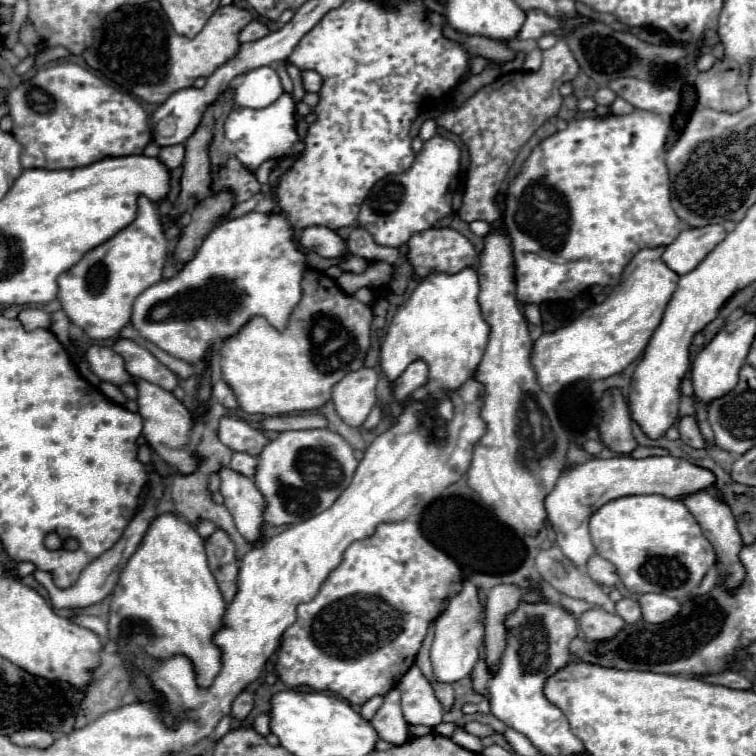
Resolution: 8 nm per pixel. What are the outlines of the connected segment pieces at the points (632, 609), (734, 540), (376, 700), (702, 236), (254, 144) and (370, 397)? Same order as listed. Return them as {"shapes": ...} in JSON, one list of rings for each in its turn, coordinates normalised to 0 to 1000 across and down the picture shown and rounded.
{"shapes":[[[[823,791],[820,796],[815,796],[815,812],[823,815],[825,823],[844,823],[844,820],[849,820],[847,802],[836,791]]],[[[929,648],[929,651],[918,651],[913,656],[902,656],[899,659],[907,672],[915,677],[915,683],[921,685],[921,690],[926,693],[931,709],[939,714],[939,720],[944,722],[947,728],[947,735],[950,735],[950,746],[952,746],[952,765],[958,767],[958,772],[963,778],[971,778],[981,770],[984,765],[984,751],[979,749],[976,743],[976,730],[981,725],[981,714],[979,714],[979,706],[976,706],[976,696],[974,696],[974,685],[968,683],[963,667],[958,667],[944,651],[939,648]]],[[[495,921],[495,923],[489,923],[489,926],[479,934],[479,939],[476,939],[479,950],[489,952],[489,950],[497,944],[497,939],[500,939],[503,934],[505,934],[505,921]]],[[[937,296],[931,302],[902,304],[899,312],[878,328],[876,347],[897,365],[915,360],[944,328],[958,317],[960,307],[952,296]]],[[[373,124],[362,138],[333,146],[333,143],[310,143],[296,164],[296,180],[307,185],[312,196],[312,209],[328,228],[339,228],[344,217],[362,212],[370,214],[370,209],[389,209],[394,212],[402,204],[402,188],[394,183],[392,175],[392,138],[384,124]]],[[[479,484],[442,508],[439,532],[458,561],[476,563],[484,556],[489,540],[497,534],[497,505],[497,489]]]]}

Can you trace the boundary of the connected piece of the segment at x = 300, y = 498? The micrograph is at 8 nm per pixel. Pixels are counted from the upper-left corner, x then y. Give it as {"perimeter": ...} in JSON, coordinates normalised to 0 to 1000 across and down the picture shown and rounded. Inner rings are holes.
{"perimeter":[[[378,569],[357,582],[339,614],[336,640],[352,661],[349,688],[360,696],[402,690],[442,667],[460,646],[474,608],[466,590],[444,571],[426,569]]]}

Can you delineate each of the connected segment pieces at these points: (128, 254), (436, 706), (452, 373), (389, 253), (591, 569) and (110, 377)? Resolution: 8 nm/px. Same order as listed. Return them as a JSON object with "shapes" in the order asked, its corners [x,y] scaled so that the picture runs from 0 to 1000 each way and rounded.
{"shapes":[[[[183,259],[183,283],[164,304],[146,317],[122,328],[108,344],[77,365],[77,399],[95,429],[108,434],[122,450],[156,447],[159,437],[172,429],[175,399],[196,378],[214,370],[220,344],[220,312],[212,294],[209,270]]],[[[545,881],[524,910],[532,918],[532,942],[540,958],[561,958],[566,963],[577,963],[585,955],[585,931],[579,929],[569,902],[561,897],[553,881]]],[[[627,352],[603,362],[569,360],[556,370],[553,381],[540,392],[540,397],[526,405],[505,452],[503,484],[513,505],[521,505],[542,479],[553,474],[566,479],[569,503],[563,511],[553,513],[545,526],[557,532],[579,532],[574,540],[567,538],[558,545],[571,548],[575,556],[574,574],[579,579],[590,577],[590,558],[598,553],[598,532],[593,521],[608,513],[614,503],[630,492],[646,455],[648,431],[638,421],[632,386],[632,360]]],[[[468,302],[458,317],[460,323],[460,333],[476,341],[484,341],[487,347],[513,347],[521,349],[529,341],[529,333],[524,328],[511,328],[511,325],[500,325],[492,312],[484,304]]],[[[791,733],[780,735],[780,741],[775,743],[775,757],[786,770],[791,770],[796,775],[812,775],[815,767],[817,767],[817,759],[815,759],[812,749]]],[[[119,458],[114,463],[114,479],[119,481],[119,489],[138,505],[148,505],[153,511],[175,505],[175,497],[164,487],[161,471],[156,471],[143,458]]]]}

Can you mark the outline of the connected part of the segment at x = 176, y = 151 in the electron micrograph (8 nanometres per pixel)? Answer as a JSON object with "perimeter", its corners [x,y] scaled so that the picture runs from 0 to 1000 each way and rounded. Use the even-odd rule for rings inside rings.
{"perimeter":[[[235,190],[235,193],[217,193],[209,204],[209,212],[222,222],[222,225],[230,225],[241,217],[243,212],[243,193]]]}

